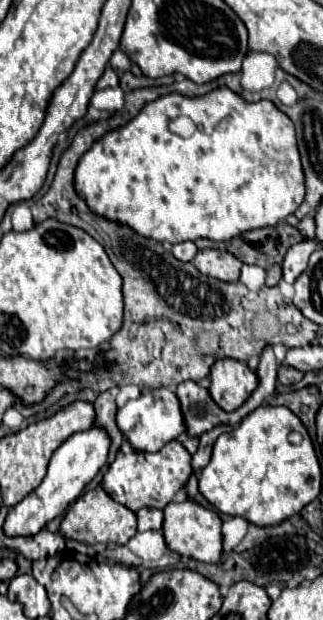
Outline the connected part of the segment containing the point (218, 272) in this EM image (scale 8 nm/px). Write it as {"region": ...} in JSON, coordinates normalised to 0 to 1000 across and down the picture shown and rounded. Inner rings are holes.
{"region":[[[622,402],[610,405],[598,427],[666,450],[684,453],[734,453],[740,450],[740,437],[752,431],[752,424],[709,411],[709,405],[678,405],[678,402]]]}

